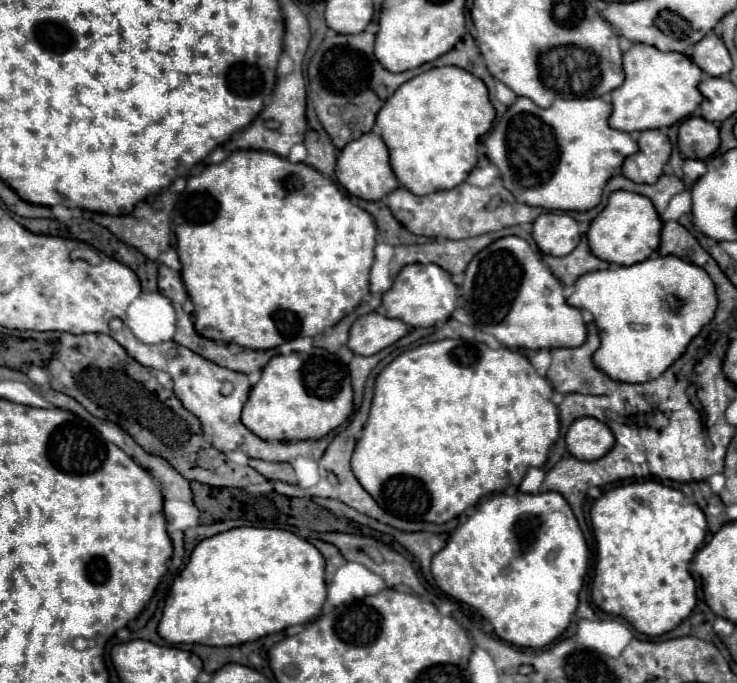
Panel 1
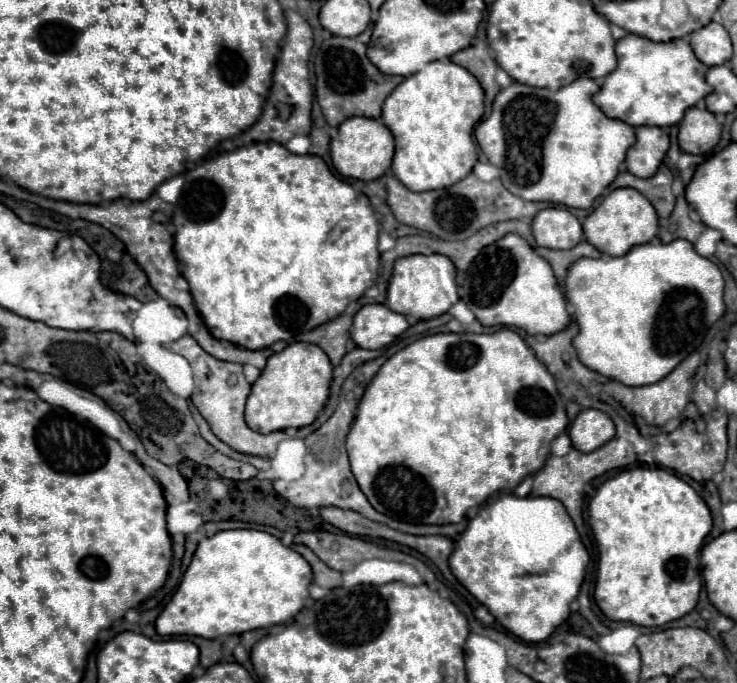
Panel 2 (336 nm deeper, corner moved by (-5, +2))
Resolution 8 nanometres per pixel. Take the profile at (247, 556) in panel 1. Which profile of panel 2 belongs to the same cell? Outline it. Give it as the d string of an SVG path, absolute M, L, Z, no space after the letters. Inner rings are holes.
M225 530L217 532L211 538L199 542L195 556L183 574L183 580L173 594L171 602L163 608L159 618L155 620L157 634L161 636L201 636L201 638L217 638L225 634L243 634L255 628L267 628L273 624L283 624L297 616L303 608L305 600L309 598L309 586L313 582L313 570L309 562L287 548L271 536L269 532L261 530Z

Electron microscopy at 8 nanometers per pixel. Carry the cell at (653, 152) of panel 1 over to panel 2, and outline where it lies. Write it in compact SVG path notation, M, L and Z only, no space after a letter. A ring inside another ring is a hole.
M637 128L637 142L627 152L627 170L651 178L669 150L669 136L661 128Z

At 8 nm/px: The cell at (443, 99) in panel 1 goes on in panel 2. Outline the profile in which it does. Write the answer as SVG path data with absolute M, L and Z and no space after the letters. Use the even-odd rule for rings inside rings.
M437 60L427 64L421 72L407 76L385 100L381 120L391 130L395 140L393 156L393 174L413 192L439 190L453 186L463 180L477 162L477 150L473 144L473 128L485 114L485 92L477 78L463 66L453 64L451 60Z

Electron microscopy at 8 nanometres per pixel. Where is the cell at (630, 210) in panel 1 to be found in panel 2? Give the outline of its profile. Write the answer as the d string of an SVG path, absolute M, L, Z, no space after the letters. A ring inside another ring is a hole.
M615 188L585 218L583 232L587 236L587 242L593 244L599 252L609 254L609 256L623 256L625 252L629 252L629 248L647 244L657 236L657 230L659 230L657 220L659 218L657 218L653 204L641 192L633 188Z

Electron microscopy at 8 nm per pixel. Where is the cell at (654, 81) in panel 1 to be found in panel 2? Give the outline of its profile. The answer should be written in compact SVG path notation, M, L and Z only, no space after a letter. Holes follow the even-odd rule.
M627 34L617 42L617 68L605 76L603 88L593 96L593 102L615 120L625 120L631 126L673 126L679 124L685 110L695 106L701 98L705 98L713 88L709 88L705 80L705 72L709 70L705 64L697 60L689 42L685 38L677 38L671 42L651 42L637 34Z

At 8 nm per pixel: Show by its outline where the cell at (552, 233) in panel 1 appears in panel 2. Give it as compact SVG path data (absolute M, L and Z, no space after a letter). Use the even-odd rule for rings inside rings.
M545 208L533 218L533 236L537 246L569 250L583 240L579 220L565 208Z

